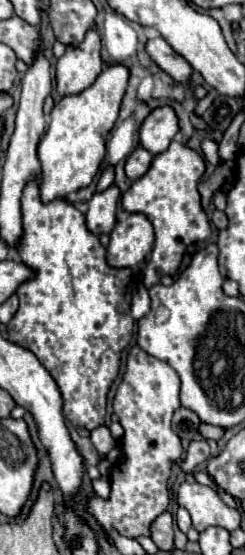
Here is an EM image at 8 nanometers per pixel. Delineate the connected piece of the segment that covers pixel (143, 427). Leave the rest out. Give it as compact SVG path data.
M138 346L130 348L126 372L114 398L114 412L124 428L120 444L126 460L124 464L116 464L112 470L110 498L102 500L92 496L88 502L88 510L106 532L116 528L120 534L130 538L150 536L150 524L168 508L170 496L166 482L172 464L182 456L180 438L170 428L172 414L180 408L178 392L180 378L170 364L146 354Z

